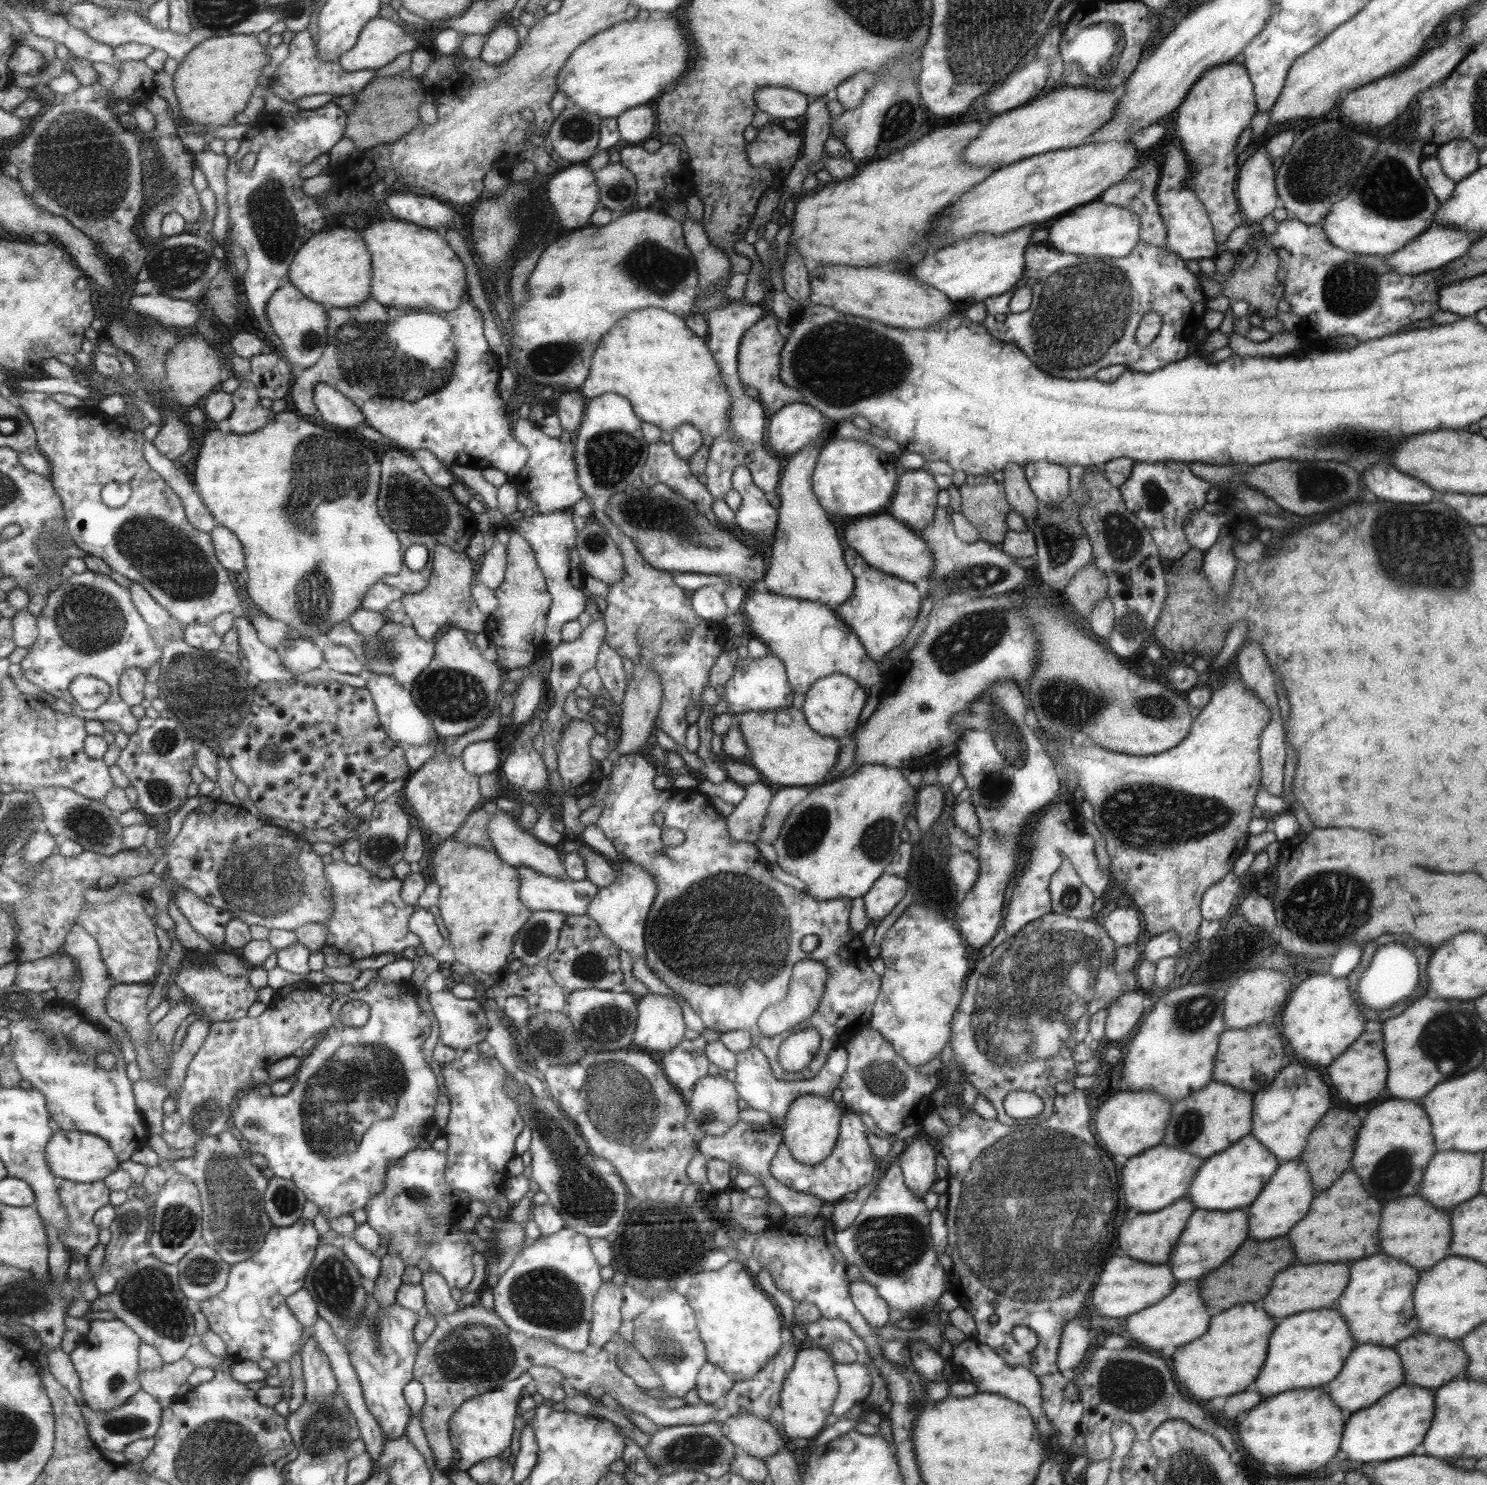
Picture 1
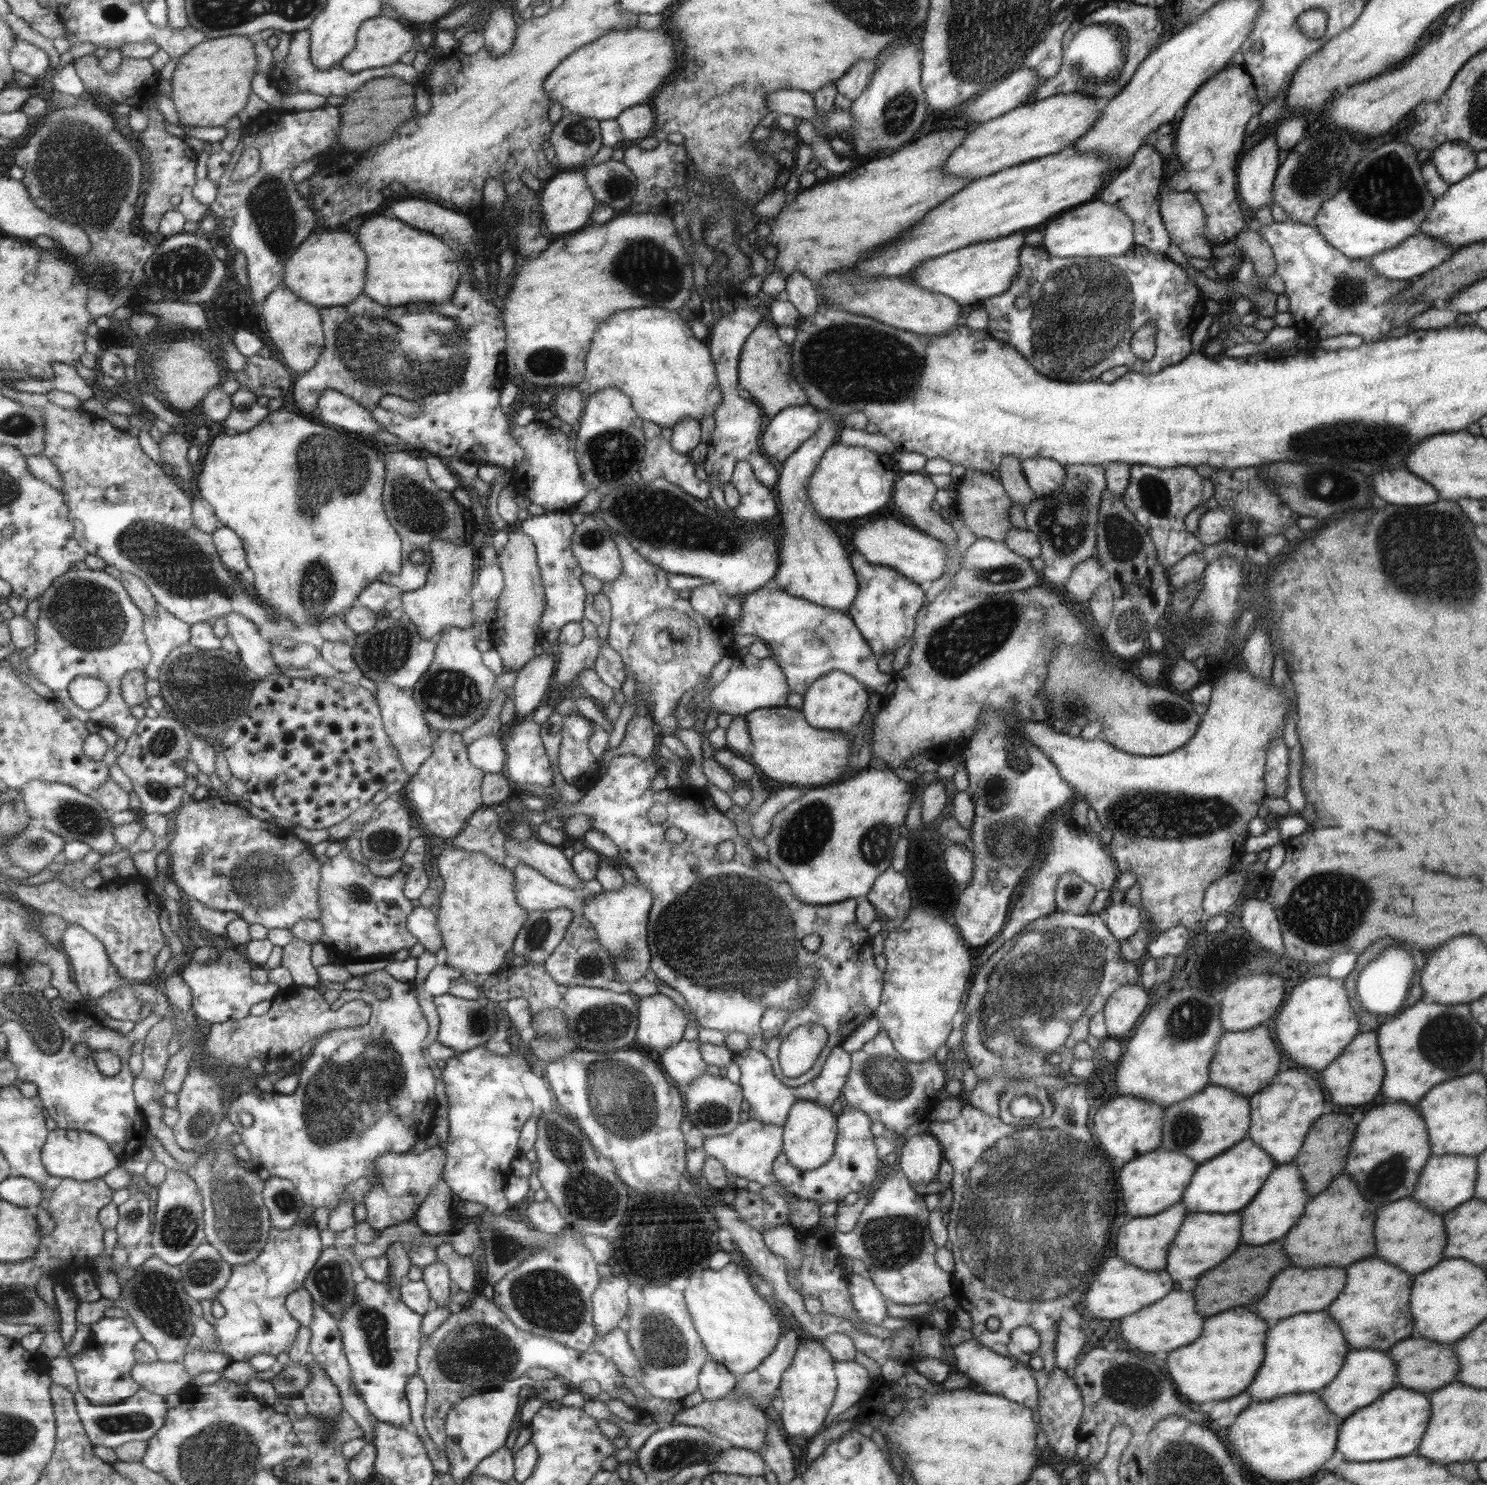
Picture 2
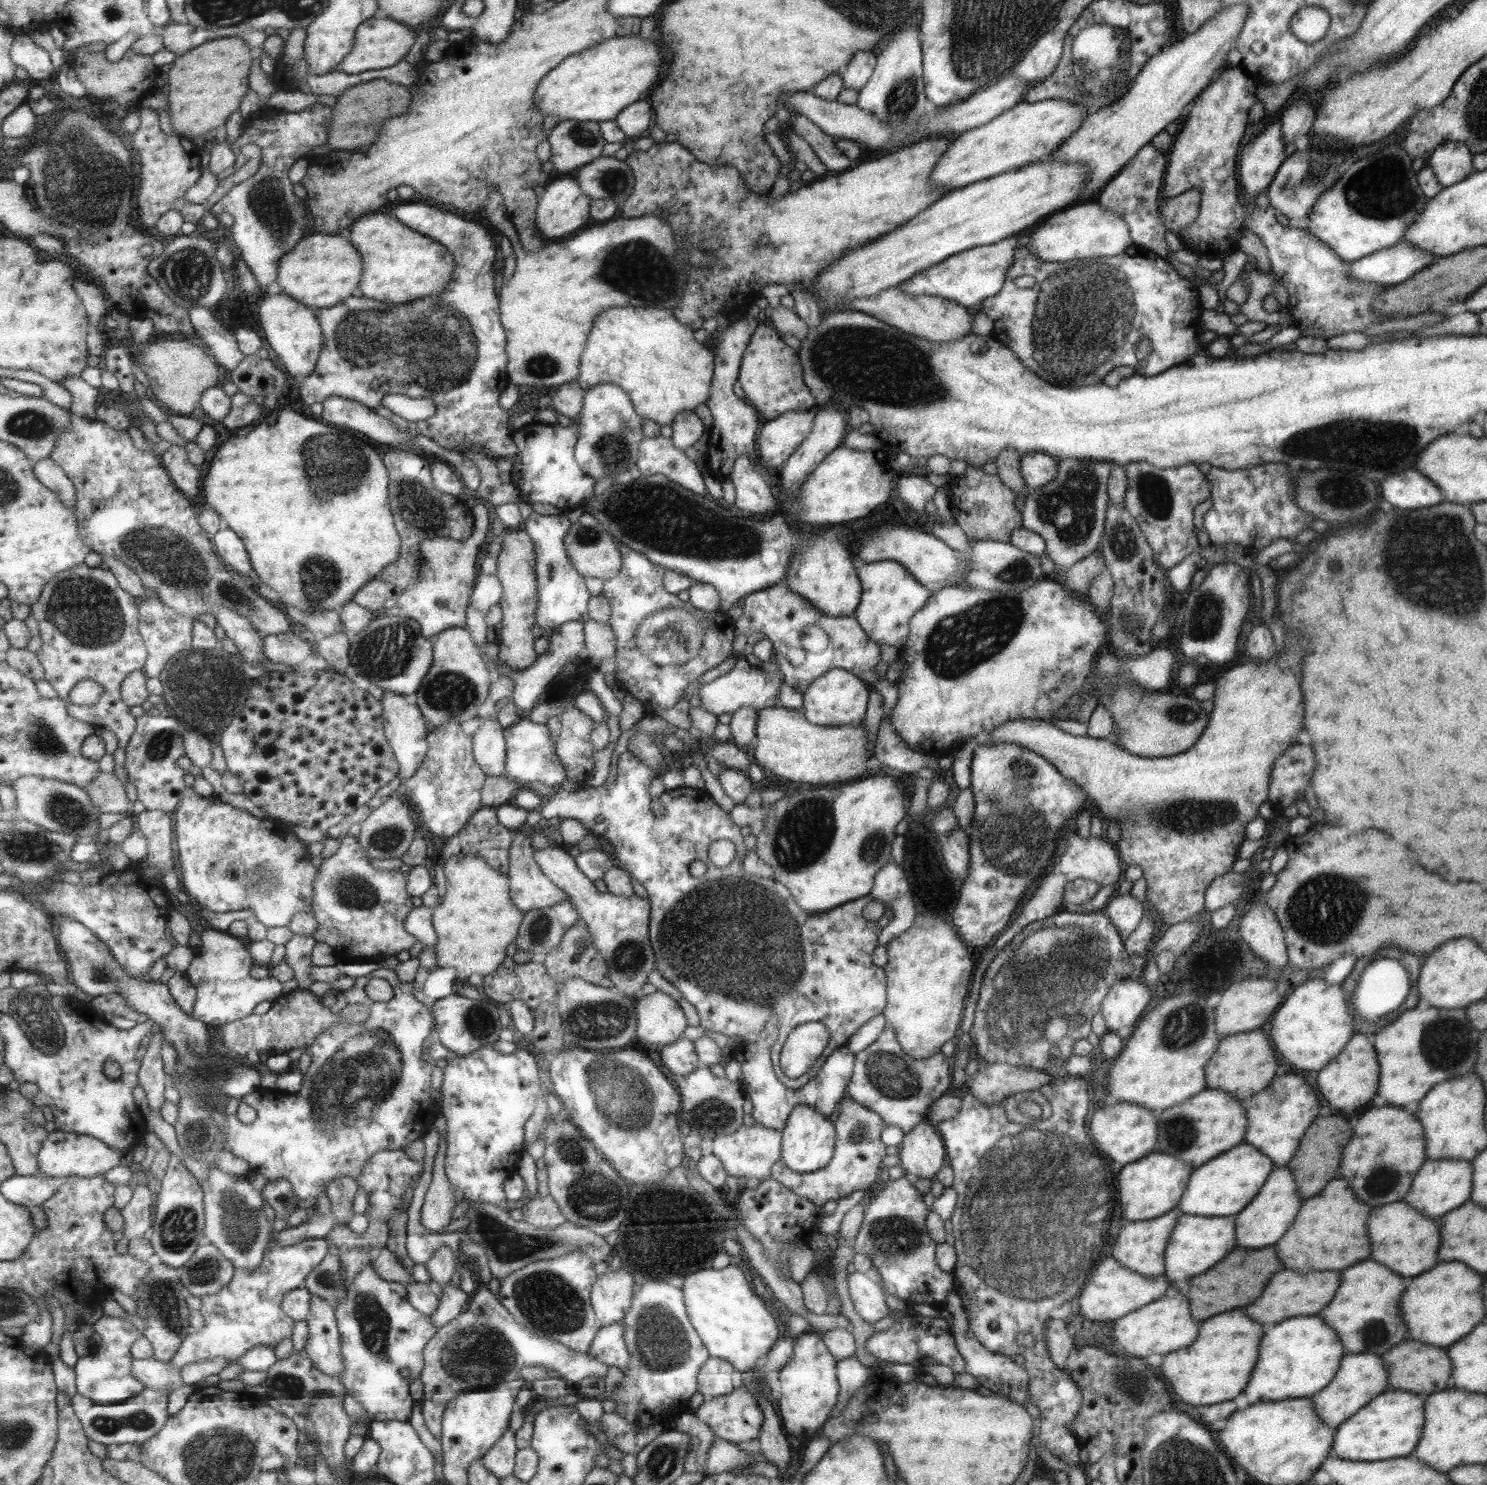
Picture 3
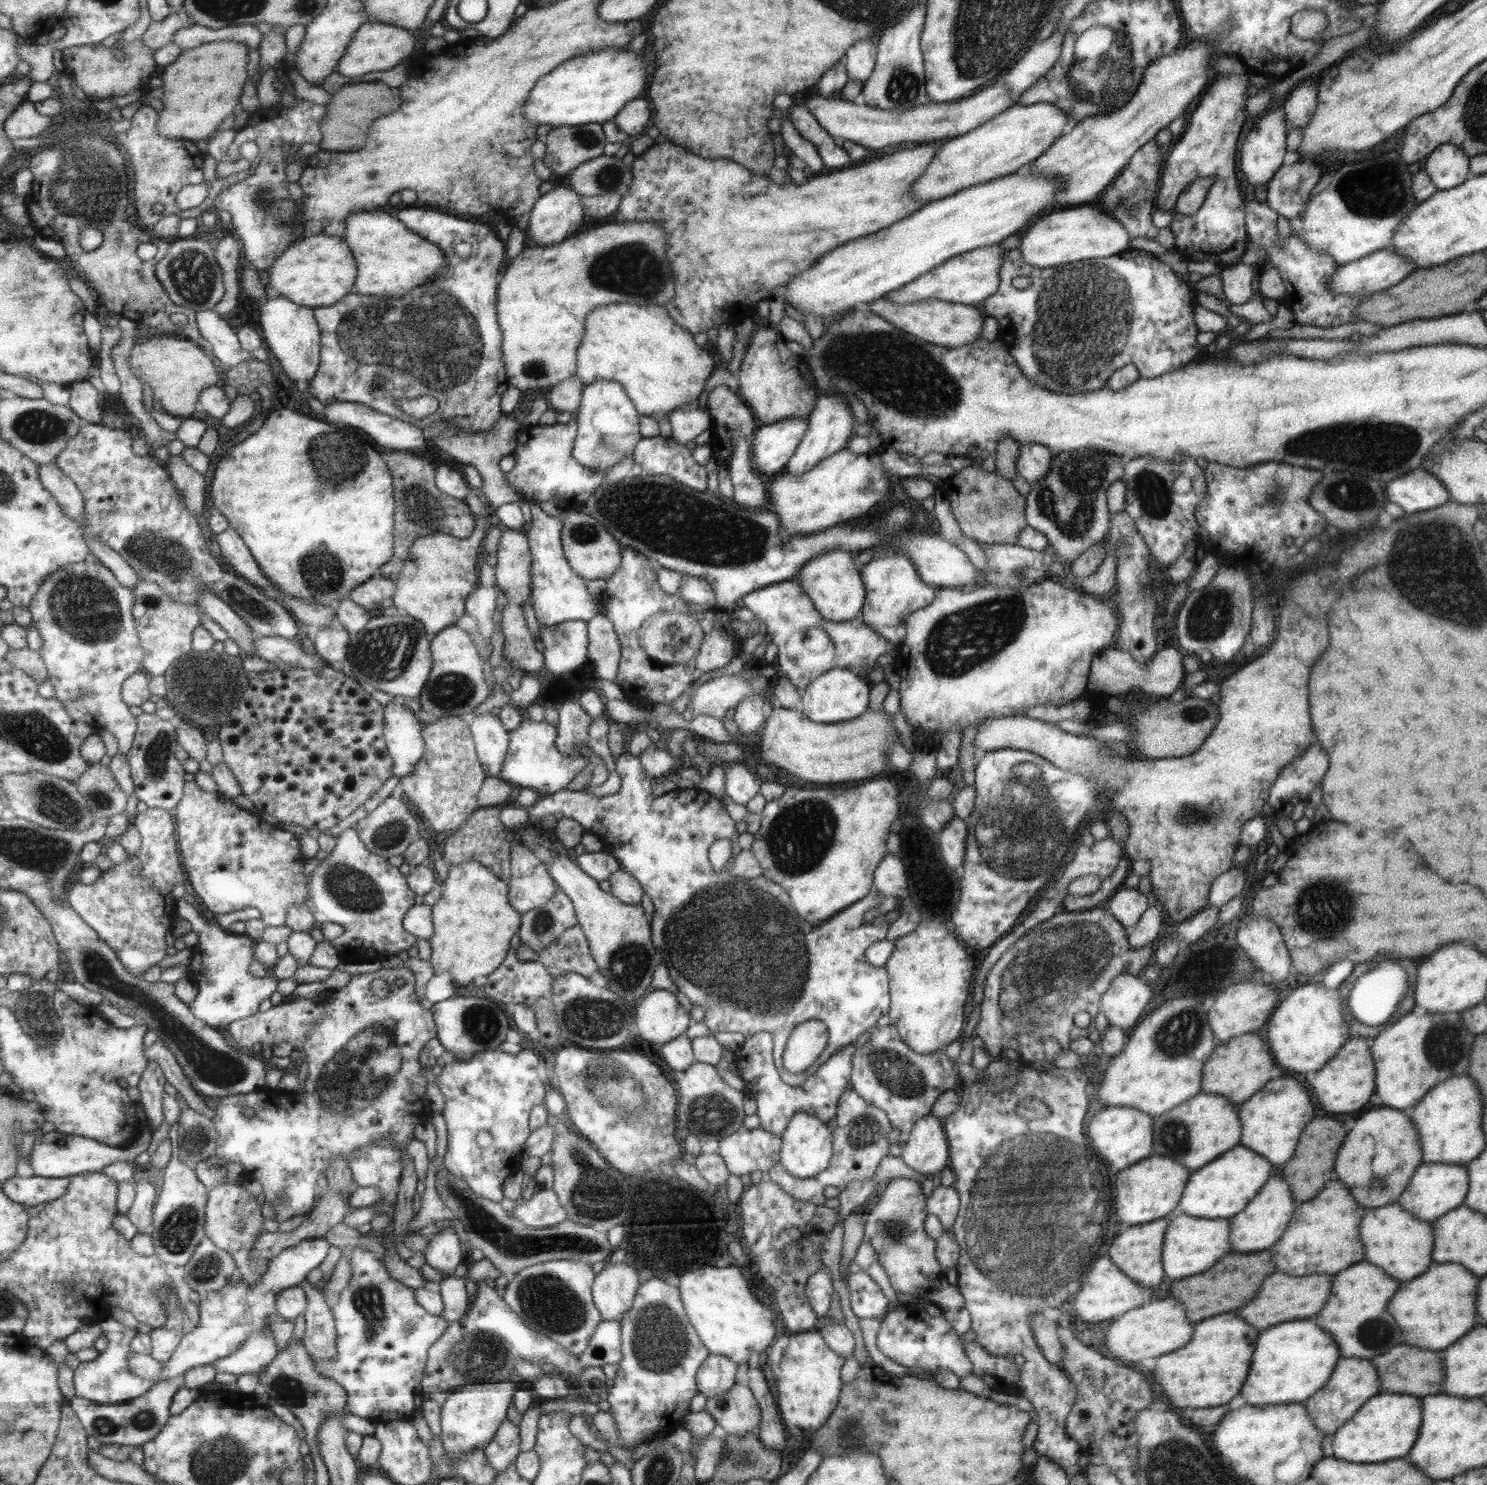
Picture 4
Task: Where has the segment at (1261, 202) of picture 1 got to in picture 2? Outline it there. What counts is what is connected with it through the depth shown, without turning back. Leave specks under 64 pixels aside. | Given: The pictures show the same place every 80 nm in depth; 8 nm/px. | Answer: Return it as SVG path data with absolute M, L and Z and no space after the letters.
M1269 135L1238 160L1237 194L1251 212L1273 204L1273 181L1279 168L1278 152L1274 135Z

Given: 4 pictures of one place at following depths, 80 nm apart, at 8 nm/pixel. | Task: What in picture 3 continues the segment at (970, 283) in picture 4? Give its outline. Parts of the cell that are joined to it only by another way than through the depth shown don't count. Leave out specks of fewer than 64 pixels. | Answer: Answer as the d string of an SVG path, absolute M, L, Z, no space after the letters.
M1009 237L990 245L974 246L963 252L952 254L937 264L920 270L910 279L900 282L898 287L908 295L926 294L943 297L968 307L979 304L985 298L996 295L1003 286L1009 265L1013 262L1015 237Z

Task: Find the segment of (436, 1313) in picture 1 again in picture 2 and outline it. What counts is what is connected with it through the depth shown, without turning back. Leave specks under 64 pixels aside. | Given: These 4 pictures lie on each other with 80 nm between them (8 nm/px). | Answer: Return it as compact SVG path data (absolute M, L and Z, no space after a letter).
M435 1260L429 1266L422 1269L422 1277L420 1278L429 1291L429 1298L434 1306L453 1306L451 1294L449 1293L449 1275L447 1267Z

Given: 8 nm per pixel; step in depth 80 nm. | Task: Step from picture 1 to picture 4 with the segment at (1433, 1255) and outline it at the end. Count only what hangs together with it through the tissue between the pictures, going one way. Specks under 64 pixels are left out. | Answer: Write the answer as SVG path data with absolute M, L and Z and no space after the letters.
M1399 1204L1365 1210L1359 1224L1359 1236L1365 1246L1365 1260L1379 1266L1395 1280L1411 1280L1431 1264L1433 1230L1431 1222L1417 1218Z

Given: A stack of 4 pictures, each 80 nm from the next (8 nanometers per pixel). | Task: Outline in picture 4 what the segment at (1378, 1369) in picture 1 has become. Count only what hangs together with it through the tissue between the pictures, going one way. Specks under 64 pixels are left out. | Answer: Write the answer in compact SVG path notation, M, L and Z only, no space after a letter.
M1340 1357L1327 1382L1305 1401L1306 1411L1315 1426L1324 1434L1333 1434L1347 1422L1371 1396L1381 1392L1377 1367L1372 1359Z

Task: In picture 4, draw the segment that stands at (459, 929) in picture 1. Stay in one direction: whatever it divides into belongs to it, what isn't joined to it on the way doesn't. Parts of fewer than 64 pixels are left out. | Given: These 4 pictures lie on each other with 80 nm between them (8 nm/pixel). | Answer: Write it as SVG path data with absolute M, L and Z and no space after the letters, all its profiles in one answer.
M479 862L448 866L444 887L433 910L434 934L428 940L434 974L449 973L456 985L471 985L475 976L487 976L505 958L509 940L518 932L520 912L508 901L508 883Z

